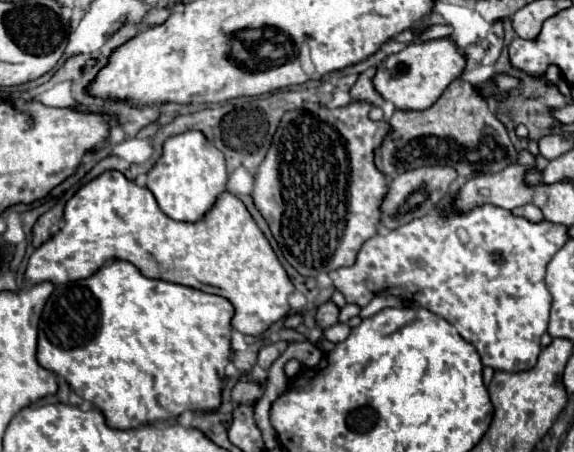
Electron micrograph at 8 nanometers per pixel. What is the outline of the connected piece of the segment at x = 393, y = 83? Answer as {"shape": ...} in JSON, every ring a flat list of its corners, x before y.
{"shape":[[433,39,419,45,407,45,403,51,389,55,375,75,375,89,397,109,427,109,441,97,447,85,457,79,465,69,465,53,453,43,453,39]]}

